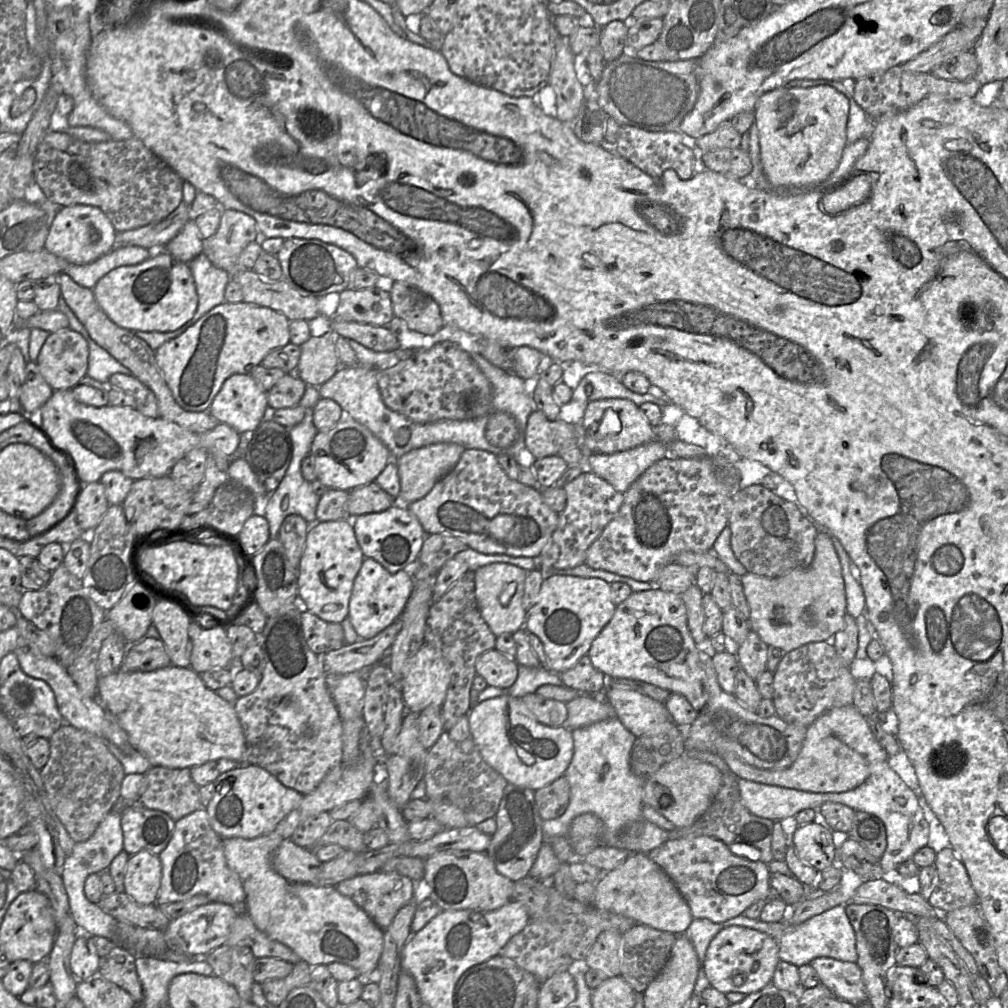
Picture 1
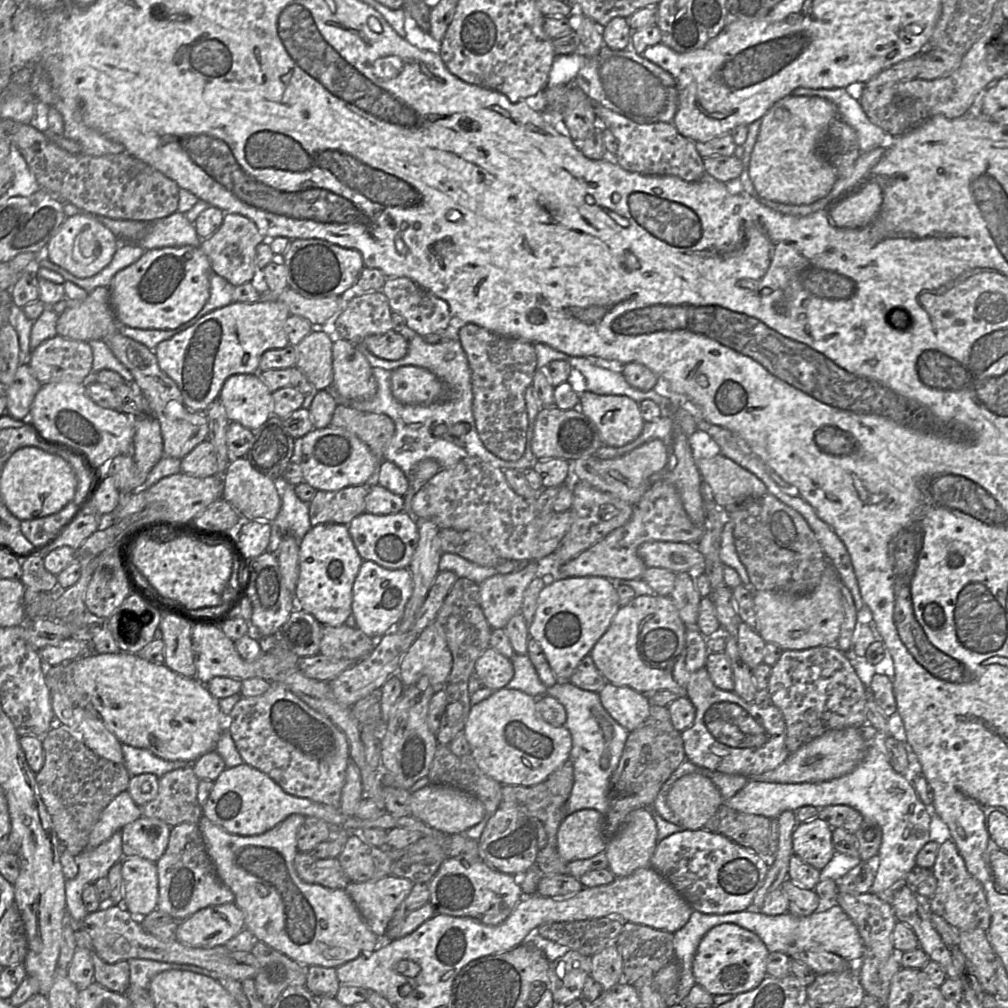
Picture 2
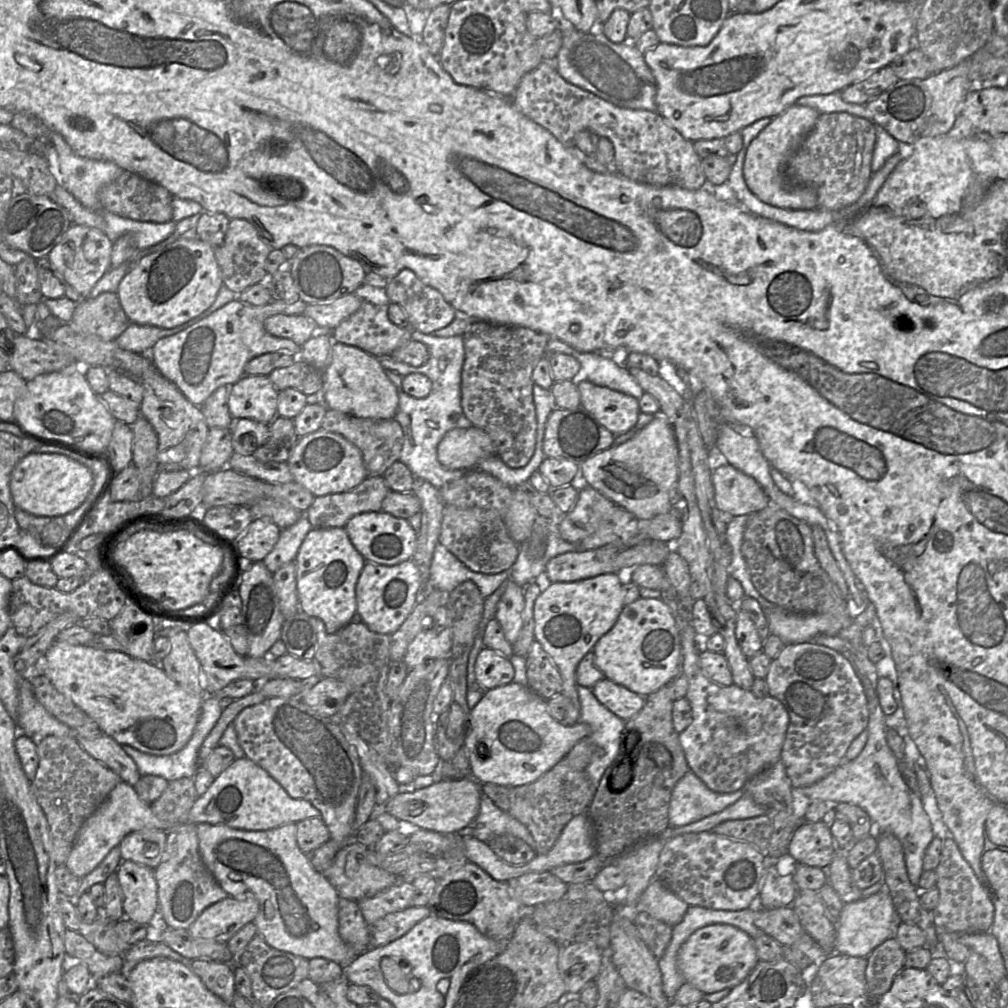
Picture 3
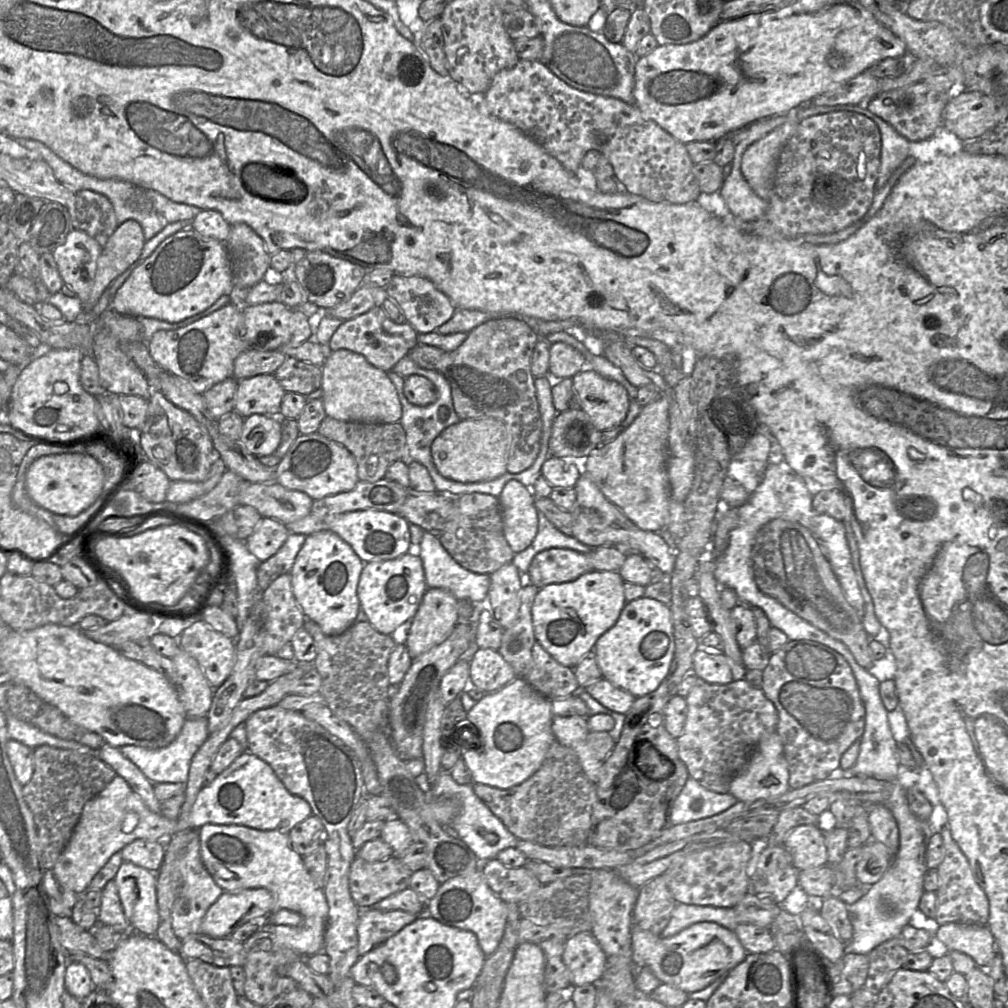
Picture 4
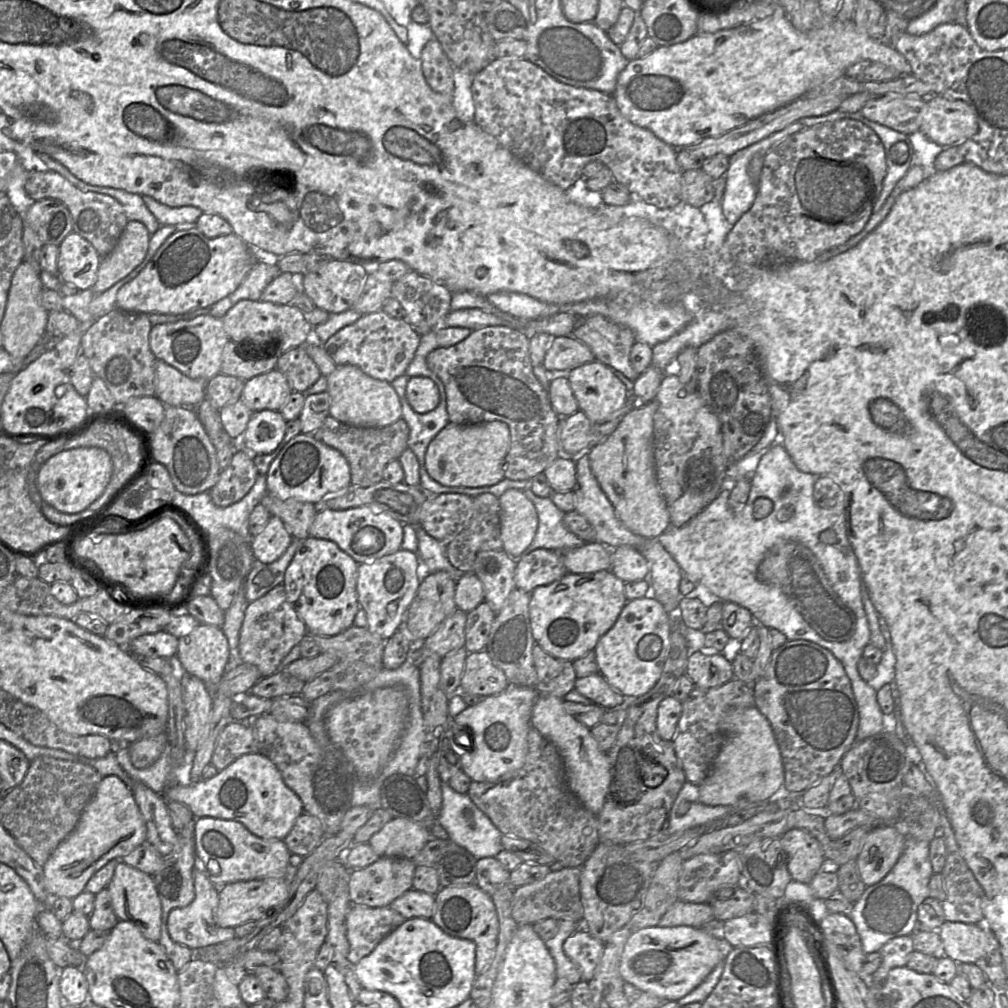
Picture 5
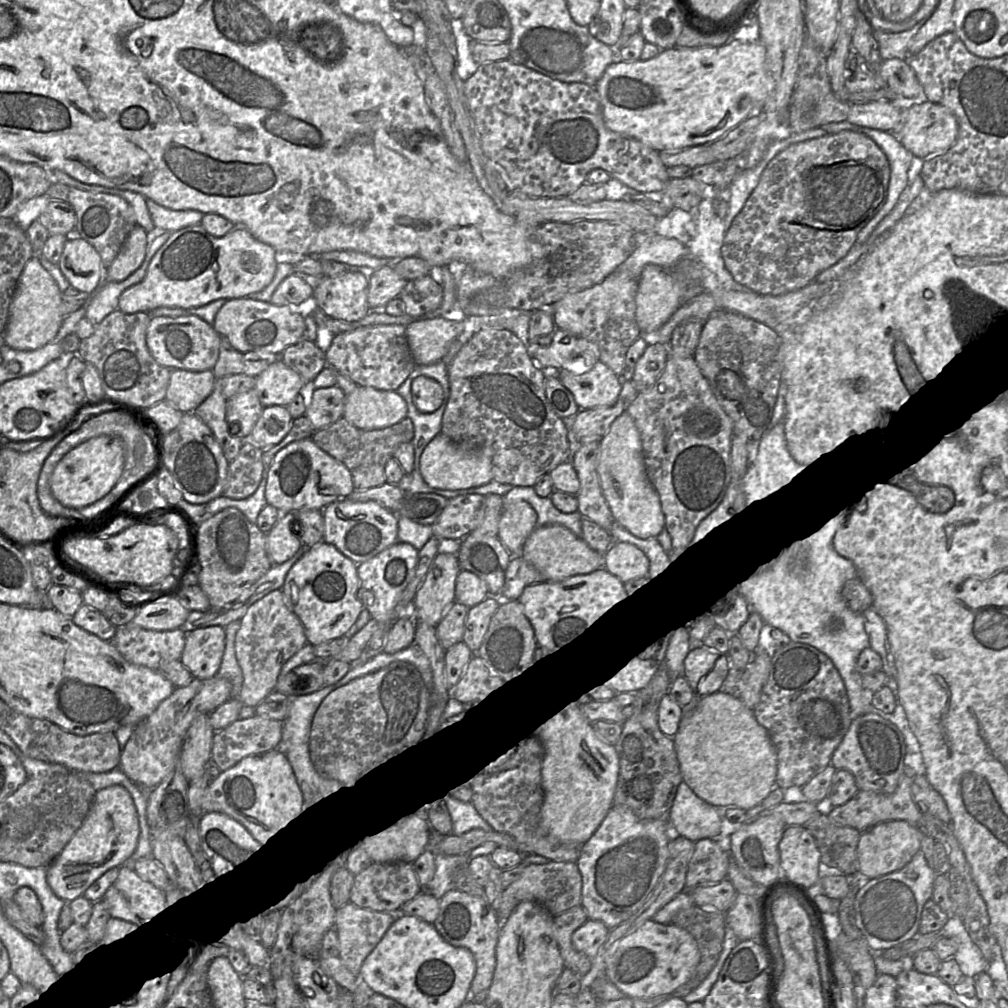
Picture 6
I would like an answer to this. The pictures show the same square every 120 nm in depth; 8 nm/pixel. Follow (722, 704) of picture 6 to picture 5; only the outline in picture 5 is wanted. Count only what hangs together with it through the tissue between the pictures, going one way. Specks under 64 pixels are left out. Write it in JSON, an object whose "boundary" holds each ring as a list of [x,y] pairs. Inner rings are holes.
{"boundary":[[[757,707],[746,708],[741,725],[724,741],[711,770],[699,787],[699,801],[708,806],[732,806],[740,798],[767,801],[782,786],[784,767],[770,722]]]}

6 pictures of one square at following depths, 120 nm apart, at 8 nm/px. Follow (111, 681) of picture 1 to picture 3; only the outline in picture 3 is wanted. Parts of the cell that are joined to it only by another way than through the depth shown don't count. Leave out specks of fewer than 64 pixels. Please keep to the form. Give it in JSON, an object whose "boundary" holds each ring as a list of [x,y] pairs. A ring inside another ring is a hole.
{"boundary":[[[56,640],[45,653],[42,675],[88,714],[104,734],[121,745],[153,755],[169,755],[184,748],[193,735],[201,713],[202,696],[188,692],[170,678],[159,664],[136,659],[124,651],[104,651]]]}

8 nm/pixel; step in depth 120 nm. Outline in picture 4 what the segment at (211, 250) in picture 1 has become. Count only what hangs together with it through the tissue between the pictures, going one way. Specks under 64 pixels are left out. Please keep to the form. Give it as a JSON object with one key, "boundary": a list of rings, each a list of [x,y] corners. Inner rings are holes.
{"boundary":[[[236,223],[230,226],[230,233],[224,242],[228,252],[233,286],[239,288],[251,288],[265,276],[270,275],[270,257],[263,240],[254,232],[254,230],[245,223]]]}

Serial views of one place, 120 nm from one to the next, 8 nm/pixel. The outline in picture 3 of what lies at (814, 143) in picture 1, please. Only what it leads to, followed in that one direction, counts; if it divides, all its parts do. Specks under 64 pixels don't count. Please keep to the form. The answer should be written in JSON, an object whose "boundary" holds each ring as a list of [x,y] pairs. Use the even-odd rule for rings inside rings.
{"boundary":[[[793,104],[774,117],[771,123],[755,137],[748,149],[743,175],[750,191],[761,201],[780,208],[807,210],[818,207],[818,196],[810,186],[792,186],[786,179],[784,168],[815,126],[820,113],[807,106]]]}

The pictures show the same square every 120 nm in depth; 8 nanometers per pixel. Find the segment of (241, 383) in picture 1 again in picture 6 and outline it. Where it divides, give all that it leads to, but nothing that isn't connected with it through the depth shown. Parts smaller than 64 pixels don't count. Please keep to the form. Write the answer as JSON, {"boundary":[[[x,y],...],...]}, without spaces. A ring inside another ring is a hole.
{"boundary":[[[274,359],[256,377],[254,390],[263,407],[288,406],[300,393],[306,393],[306,383],[293,369]]]}

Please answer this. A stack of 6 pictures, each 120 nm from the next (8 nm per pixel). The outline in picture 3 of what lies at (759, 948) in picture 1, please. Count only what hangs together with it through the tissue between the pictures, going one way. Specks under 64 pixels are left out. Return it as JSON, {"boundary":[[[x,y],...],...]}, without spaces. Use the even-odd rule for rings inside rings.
{"boundary":[[[710,924],[697,929],[684,942],[677,955],[677,967],[684,980],[704,994],[737,986],[758,961],[754,939],[728,924]]]}

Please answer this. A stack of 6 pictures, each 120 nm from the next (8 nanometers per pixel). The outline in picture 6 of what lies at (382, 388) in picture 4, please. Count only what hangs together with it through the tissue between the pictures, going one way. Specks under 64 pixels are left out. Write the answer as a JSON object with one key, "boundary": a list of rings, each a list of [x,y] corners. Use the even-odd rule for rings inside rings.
{"boundary":[[[357,386],[345,397],[343,417],[363,430],[381,429],[407,417],[404,398],[393,390]]]}

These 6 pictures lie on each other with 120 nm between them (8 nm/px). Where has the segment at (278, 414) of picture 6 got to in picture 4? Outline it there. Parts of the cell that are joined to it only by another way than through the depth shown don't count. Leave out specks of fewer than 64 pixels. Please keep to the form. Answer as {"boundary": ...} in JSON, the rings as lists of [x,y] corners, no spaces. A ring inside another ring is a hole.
{"boundary":[[[252,414],[244,419],[239,438],[244,447],[254,456],[272,454],[281,440],[279,416]]]}

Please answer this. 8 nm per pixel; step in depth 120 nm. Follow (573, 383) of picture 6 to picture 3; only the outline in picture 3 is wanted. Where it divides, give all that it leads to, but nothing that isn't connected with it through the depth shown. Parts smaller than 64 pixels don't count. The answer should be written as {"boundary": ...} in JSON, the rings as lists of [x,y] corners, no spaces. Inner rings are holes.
{"boundary":[[[581,379],[576,384],[580,393],[580,407],[592,414],[597,421],[615,436],[623,434],[634,427],[640,413],[639,400],[633,396],[597,386]]]}

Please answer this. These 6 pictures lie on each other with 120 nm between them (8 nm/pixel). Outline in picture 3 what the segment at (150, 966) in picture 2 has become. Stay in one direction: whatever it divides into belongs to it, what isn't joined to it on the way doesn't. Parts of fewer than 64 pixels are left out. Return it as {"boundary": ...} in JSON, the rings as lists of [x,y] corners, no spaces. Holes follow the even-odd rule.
{"boundary":[[[145,938],[132,944],[123,954],[124,963],[120,972],[127,977],[138,962],[156,956],[163,956],[182,962],[188,967],[191,966],[192,961],[194,960],[188,959],[177,953],[162,940],[150,940]]]}

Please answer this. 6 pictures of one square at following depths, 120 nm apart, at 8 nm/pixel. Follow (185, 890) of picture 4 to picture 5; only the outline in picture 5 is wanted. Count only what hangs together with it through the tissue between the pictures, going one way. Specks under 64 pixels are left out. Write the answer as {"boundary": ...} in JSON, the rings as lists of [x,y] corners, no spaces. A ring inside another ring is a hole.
{"boundary":[[[194,869],[194,899],[185,907],[177,907],[168,915],[168,932],[177,943],[188,946],[192,950],[235,938],[234,928],[220,927],[215,923],[214,913],[219,902],[219,887],[215,886],[200,870]]]}

